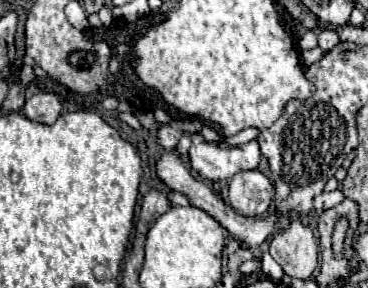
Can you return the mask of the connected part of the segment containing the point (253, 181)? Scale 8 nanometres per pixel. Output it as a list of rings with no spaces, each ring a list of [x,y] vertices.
[[[239,171],[229,183],[229,205],[241,215],[263,215],[275,189],[261,171]]]

